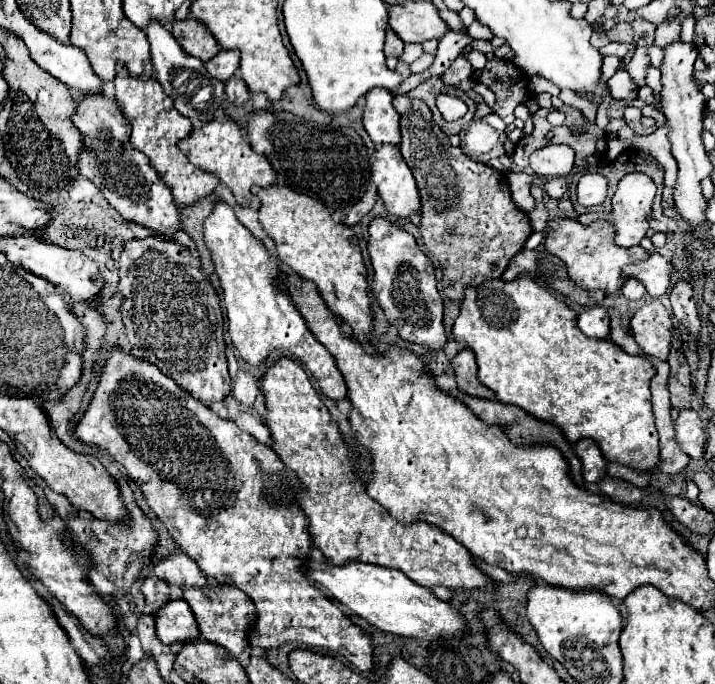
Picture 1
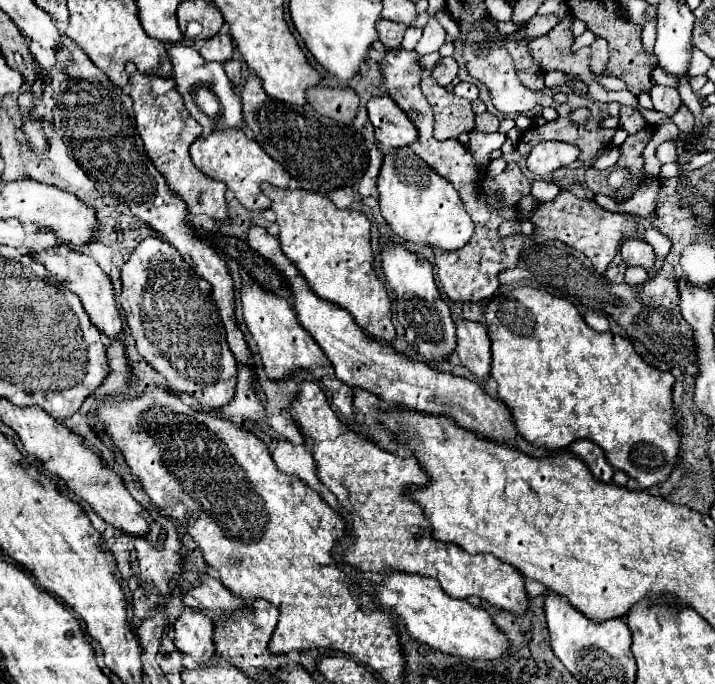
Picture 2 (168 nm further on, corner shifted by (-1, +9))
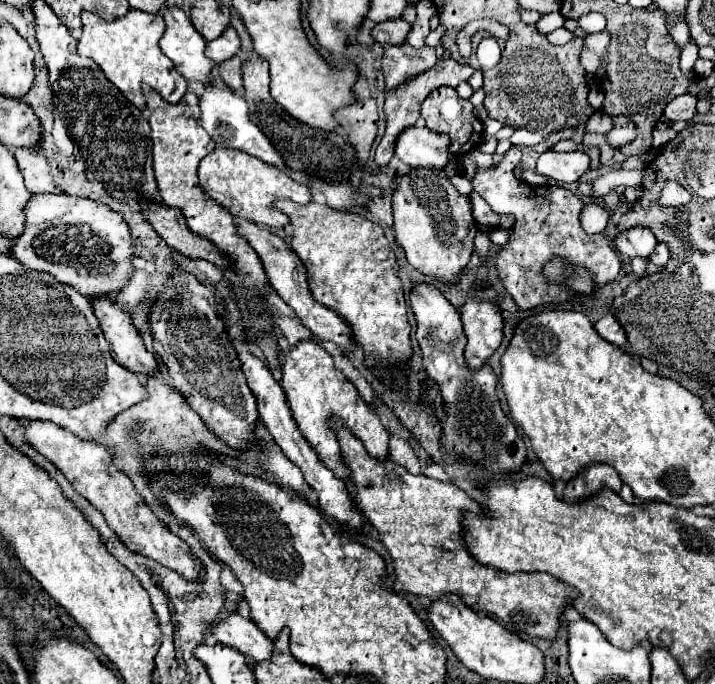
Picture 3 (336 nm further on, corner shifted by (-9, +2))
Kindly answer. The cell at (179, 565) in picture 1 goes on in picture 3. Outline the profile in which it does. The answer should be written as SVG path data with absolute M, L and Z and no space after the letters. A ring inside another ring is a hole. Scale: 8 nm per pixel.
M232 611L226 619L214 623L212 635L216 641L242 651L246 657L252 659L252 663L268 659L274 647L264 631L250 617L242 617L240 611Z

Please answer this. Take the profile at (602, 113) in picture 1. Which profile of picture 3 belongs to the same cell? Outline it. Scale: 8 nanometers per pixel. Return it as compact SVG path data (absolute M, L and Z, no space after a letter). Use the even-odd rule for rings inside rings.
M606 31L586 35L584 51L580 55L580 63L586 69L586 73L596 73L604 65L604 57L608 55L608 43L610 35Z

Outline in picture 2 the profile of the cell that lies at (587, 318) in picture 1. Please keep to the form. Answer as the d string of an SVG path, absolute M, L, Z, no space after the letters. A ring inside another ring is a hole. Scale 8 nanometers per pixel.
M588 310L588 312L584 312L584 320L586 320L586 324L588 324L592 330L596 330L596 332L610 332L610 322L608 322L608 318L606 318L604 314L600 314L600 312Z

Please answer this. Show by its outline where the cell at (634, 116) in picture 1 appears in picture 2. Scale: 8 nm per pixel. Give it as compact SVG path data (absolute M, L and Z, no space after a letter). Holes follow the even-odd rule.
M622 106L620 108L620 126L628 132L628 134L636 134L638 130L642 130L646 126L644 118L640 112L632 110L630 106Z

